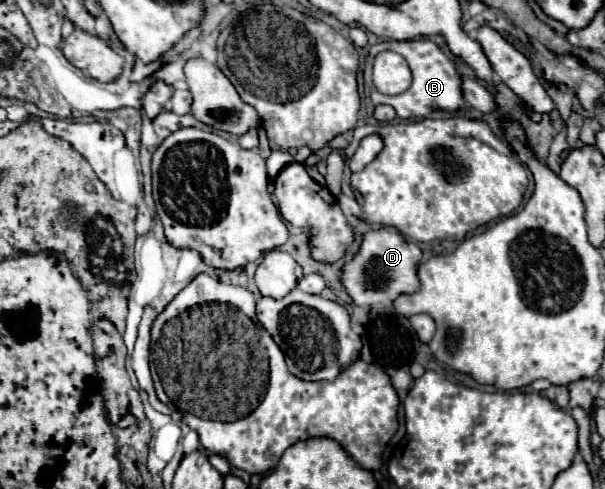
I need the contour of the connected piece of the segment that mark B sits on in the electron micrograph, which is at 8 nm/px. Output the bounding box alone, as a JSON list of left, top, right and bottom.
[364,40,464,120]

